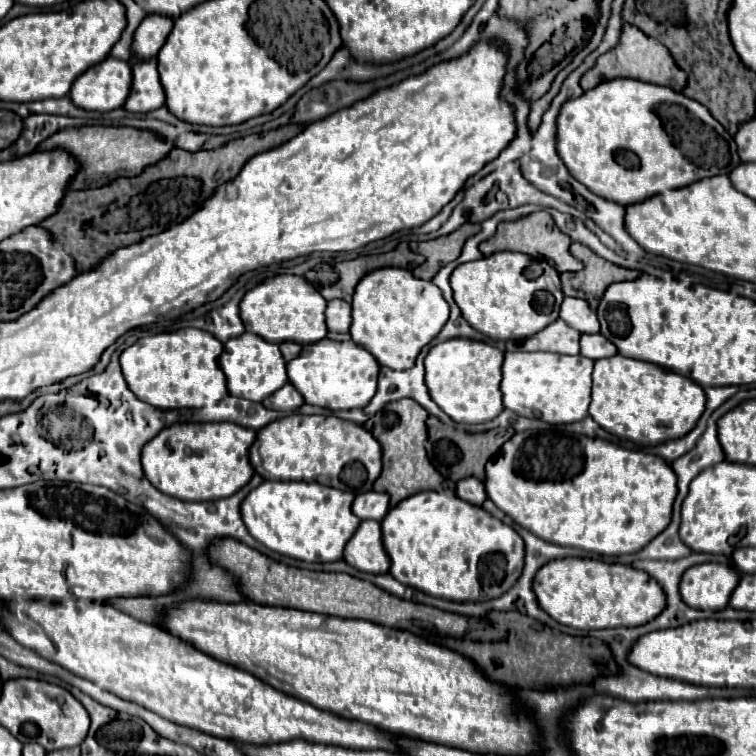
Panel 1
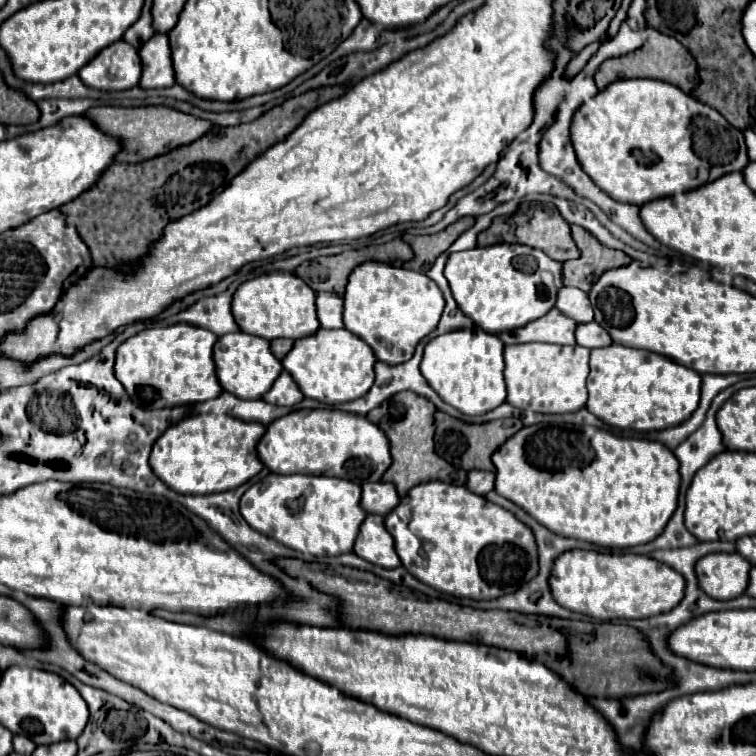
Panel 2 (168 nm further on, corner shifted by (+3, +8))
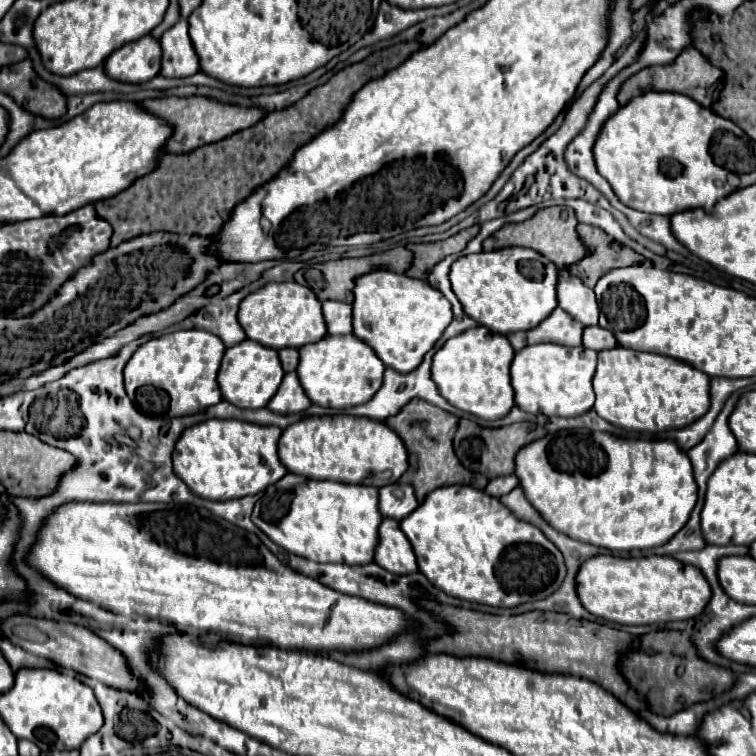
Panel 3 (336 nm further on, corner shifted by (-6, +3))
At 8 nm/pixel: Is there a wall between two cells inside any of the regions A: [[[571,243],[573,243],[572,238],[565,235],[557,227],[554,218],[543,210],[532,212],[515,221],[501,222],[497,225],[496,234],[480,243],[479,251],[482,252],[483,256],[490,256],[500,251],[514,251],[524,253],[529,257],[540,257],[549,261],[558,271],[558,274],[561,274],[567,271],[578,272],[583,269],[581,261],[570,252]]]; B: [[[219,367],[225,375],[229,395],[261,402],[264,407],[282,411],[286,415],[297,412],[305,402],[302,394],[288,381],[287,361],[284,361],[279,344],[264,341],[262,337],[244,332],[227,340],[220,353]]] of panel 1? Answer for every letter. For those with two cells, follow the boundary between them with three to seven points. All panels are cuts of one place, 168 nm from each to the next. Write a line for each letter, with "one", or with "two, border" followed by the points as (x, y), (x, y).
A: one
B: two, border (289, 382), (286, 382), (272, 394), (269, 394), (261, 402)

